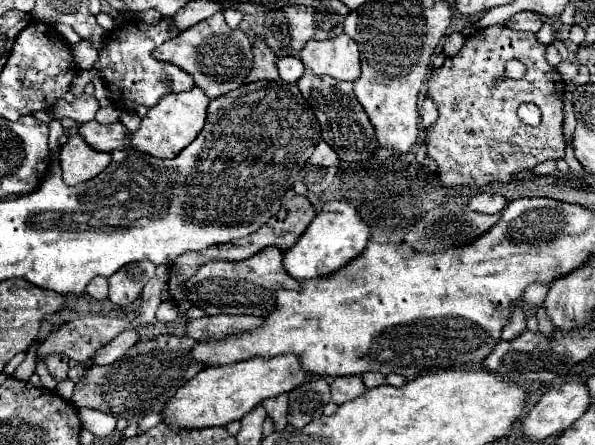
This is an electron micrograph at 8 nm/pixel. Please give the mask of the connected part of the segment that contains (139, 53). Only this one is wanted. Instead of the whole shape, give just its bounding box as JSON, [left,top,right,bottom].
[94,18,194,110]

